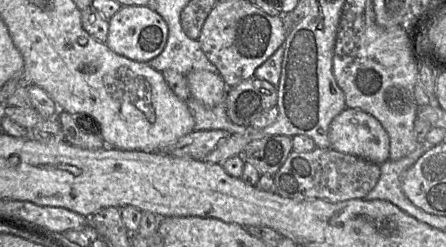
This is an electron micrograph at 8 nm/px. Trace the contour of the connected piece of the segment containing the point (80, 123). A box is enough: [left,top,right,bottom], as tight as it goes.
[57,111,106,150]

